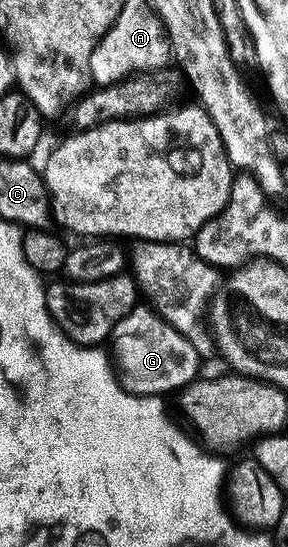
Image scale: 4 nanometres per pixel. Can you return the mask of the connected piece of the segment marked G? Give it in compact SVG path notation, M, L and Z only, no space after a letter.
M134 307L119 323L115 323L111 334L113 341L113 351L111 349L111 361L119 374L119 380L130 393L139 393L146 397L161 397L165 393L176 394L185 388L192 381L198 380L199 373L197 368L201 369L203 365L202 358L198 357L193 344L184 337L171 323L167 323L155 312L152 307Z

